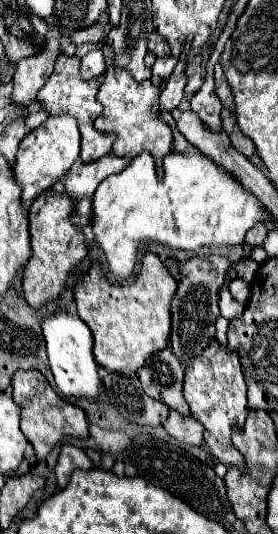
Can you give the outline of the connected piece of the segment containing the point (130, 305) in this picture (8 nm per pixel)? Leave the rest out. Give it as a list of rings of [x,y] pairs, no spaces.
[[[152,252],[142,256],[142,268],[130,284],[112,284],[100,270],[100,264],[92,262],[86,276],[74,286],[74,300],[78,316],[92,330],[96,362],[112,372],[136,372],[148,356],[166,348],[170,340],[170,302],[174,292],[176,280]]]

